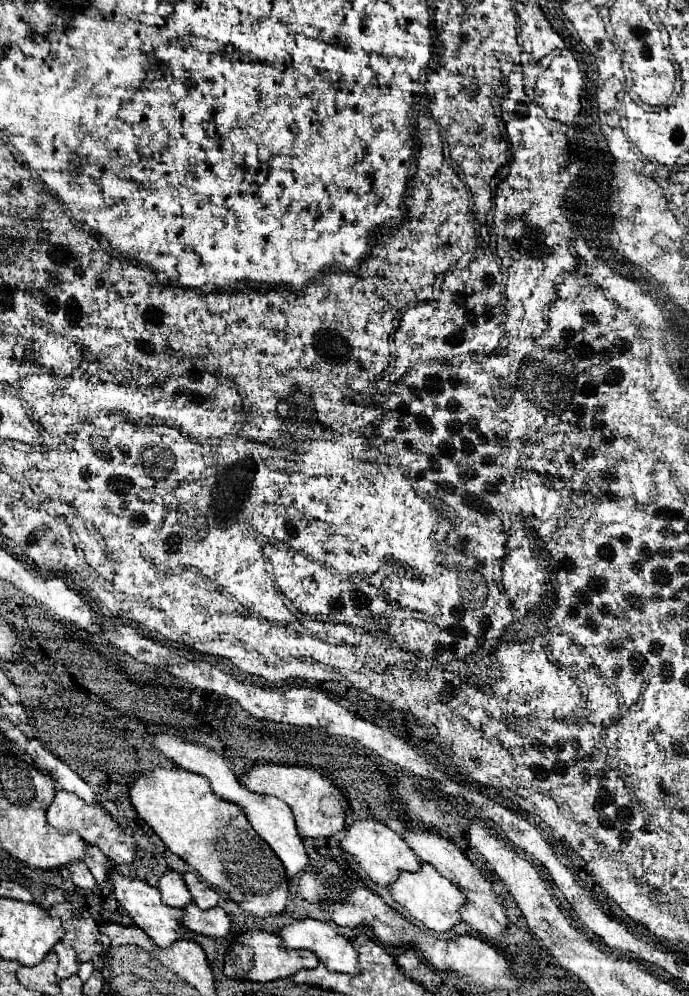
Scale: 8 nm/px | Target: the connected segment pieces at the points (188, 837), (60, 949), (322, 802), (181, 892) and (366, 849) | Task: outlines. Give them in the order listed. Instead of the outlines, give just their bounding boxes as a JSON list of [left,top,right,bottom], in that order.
[[130,767,288,917],[54,943,78,979],[242,765,348,839],[158,869,192,907],[340,821,420,887]]

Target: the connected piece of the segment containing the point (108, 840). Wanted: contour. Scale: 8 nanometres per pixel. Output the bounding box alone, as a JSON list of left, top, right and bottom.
[46,791,136,865]

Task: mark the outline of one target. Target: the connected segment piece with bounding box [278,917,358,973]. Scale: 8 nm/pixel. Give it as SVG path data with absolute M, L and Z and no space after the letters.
M300 919L278 929L282 947L312 951L330 971L358 973L358 953L352 943L318 919Z

